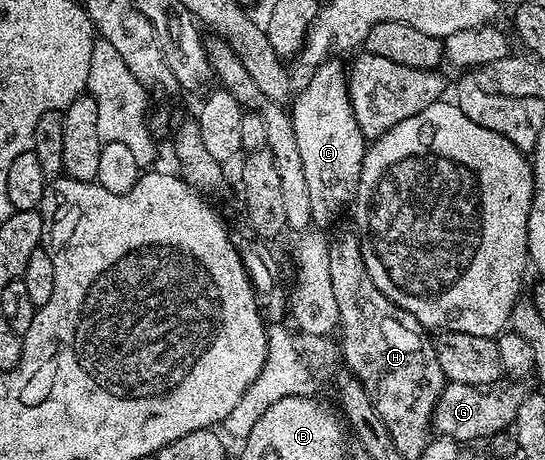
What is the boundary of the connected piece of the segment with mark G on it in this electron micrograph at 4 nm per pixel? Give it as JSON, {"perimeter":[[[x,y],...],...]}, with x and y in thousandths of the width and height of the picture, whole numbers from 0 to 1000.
{"perimeter":[[[820,828],[811,857],[798,874],[794,941],[828,952],[837,963],[853,965],[853,961],[870,961],[875,952],[897,957],[910,941],[934,937],[943,924],[943,907],[954,878],[965,867],[969,848],[967,841],[958,841],[963,839],[958,835],[928,837],[936,839],[886,843]]]}

